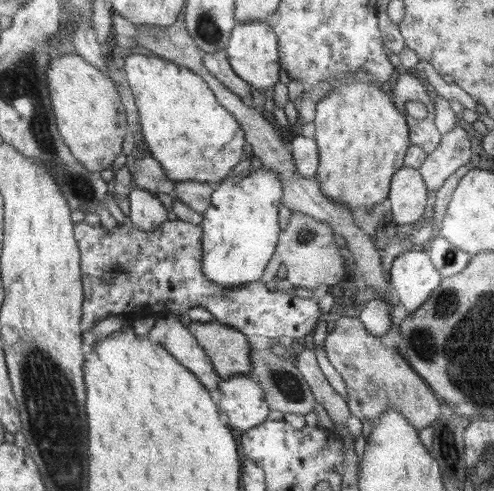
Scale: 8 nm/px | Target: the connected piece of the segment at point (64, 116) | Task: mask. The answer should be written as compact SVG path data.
M66 54L50 61L47 83L57 129L76 160L93 173L112 169L112 163L122 150L124 136L129 132L125 109L113 80L93 64L84 61L78 54Z

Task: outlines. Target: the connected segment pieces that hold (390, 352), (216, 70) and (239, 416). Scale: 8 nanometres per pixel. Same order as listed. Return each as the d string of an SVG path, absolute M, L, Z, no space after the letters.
M341 317L328 333L325 348L330 364L346 383L352 416L377 422L387 408L395 408L416 430L430 427L441 415L441 400L404 360L398 349L387 348L382 338L370 334L357 317Z
M224 49L214 53L202 53L202 62L212 76L215 76L226 88L249 103L252 99L251 86L232 70Z
M234 375L218 385L219 410L238 435L268 419L264 389L251 375Z

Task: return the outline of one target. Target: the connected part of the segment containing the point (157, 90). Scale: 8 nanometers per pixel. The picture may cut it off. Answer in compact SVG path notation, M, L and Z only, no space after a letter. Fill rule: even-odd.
M128 53L124 72L138 108L138 122L150 154L161 164L166 176L175 183L221 182L243 160L245 134L236 118L216 100L208 83L189 68L160 59Z

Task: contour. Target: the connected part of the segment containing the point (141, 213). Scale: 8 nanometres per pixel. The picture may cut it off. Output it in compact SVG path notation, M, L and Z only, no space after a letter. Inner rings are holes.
M134 186L127 196L130 202L130 224L140 230L153 231L162 228L168 219L166 207L156 194Z

